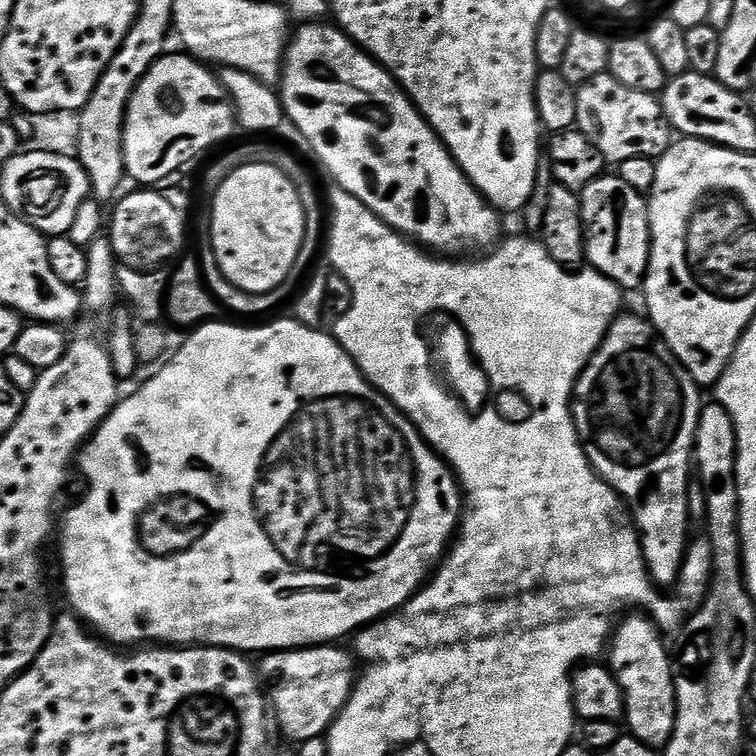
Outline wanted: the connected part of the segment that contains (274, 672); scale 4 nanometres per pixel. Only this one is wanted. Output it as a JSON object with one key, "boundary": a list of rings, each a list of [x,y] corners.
{"boundary":[[[340,646],[290,648],[287,652],[269,652],[261,660],[264,661],[258,664],[258,672],[270,689],[270,700],[274,705],[274,720],[275,723],[276,720],[280,723],[281,734],[286,739],[293,740],[293,742],[288,742],[296,746],[299,746],[299,744],[306,742],[310,738],[324,736],[352,696],[354,673],[358,668],[353,653],[351,651],[343,652]]]}

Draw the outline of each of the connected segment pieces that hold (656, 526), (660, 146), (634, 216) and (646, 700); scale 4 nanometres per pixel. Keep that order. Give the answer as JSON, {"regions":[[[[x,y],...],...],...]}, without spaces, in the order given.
{"regions":[[[[621,314],[609,326],[600,348],[592,355],[592,361],[585,366],[576,382],[572,417],[576,419],[576,433],[584,445],[588,461],[608,486],[616,491],[616,495],[630,505],[630,516],[640,538],[648,575],[653,584],[668,590],[671,584],[673,587],[680,579],[684,556],[690,543],[687,480],[694,471],[702,388],[680,365],[656,327],[643,315],[640,316]]],[[[606,71],[590,78],[576,89],[578,118],[576,128],[604,156],[609,165],[618,166],[626,158],[659,158],[674,143],[674,129],[664,117],[664,108],[651,92],[630,90]]],[[[605,174],[590,183],[580,192],[585,257],[589,265],[602,275],[610,278],[622,290],[636,291],[643,285],[651,252],[649,234],[649,210],[647,197],[624,182],[618,174]]],[[[632,614],[624,619],[615,625],[606,660],[624,692],[626,728],[628,724],[627,731],[646,746],[663,750],[668,747],[676,725],[674,660],[671,655],[668,657],[661,629],[647,615]]]]}

